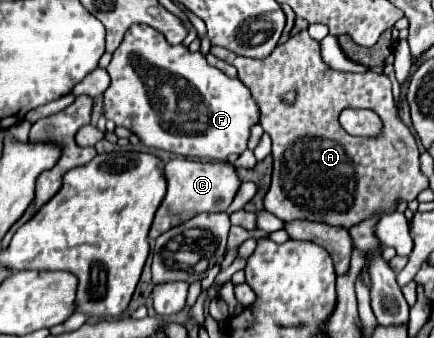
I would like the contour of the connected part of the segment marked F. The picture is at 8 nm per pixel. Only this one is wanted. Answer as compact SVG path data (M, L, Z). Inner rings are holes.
M135 23L127 29L121 45L115 49L111 63L107 65L111 85L103 93L103 115L115 125L121 125L135 133L145 147L163 149L175 155L201 159L201 161L225 161L229 155L239 155L247 149L249 127L259 123L259 109L251 101L251 93L239 79L229 79L223 71L211 67L201 51L191 53L185 45L169 45L163 33L149 25Z

